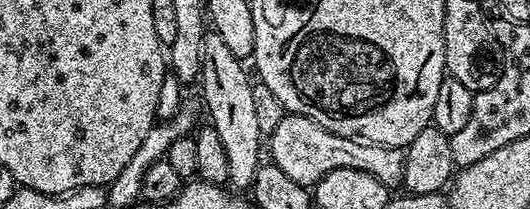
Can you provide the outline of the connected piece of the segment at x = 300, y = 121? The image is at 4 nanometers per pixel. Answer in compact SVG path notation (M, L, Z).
M286 114L278 127L270 134L266 148L272 151L271 163L283 170L287 176L294 178L303 188L311 189L326 174L334 170L366 170L373 178L378 178L382 186L396 190L404 183L404 149L387 148L381 144L366 144L355 136L343 136L326 130L326 126L318 126L314 118Z

